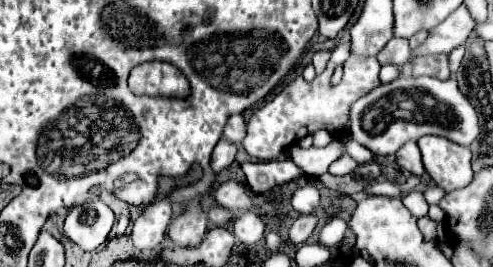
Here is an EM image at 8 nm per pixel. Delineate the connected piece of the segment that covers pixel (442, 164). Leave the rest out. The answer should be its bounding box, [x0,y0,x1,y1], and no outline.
[419,136,473,192]

